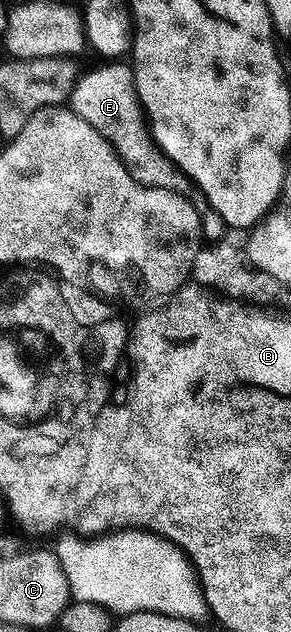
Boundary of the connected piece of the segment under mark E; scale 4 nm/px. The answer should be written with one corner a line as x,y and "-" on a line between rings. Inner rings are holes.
106,61
101,65
103,67
98,67
95,71
83,70
79,74
68,100
70,110
84,117
84,121
88,121
88,125
92,125
92,129
96,129
96,133
100,133
100,137
104,137
104,141
112,145
112,149
137,183
186,196
202,217
203,236
210,241
222,241
228,234
228,228
220,213
212,209
210,202
194,186
193,181
154,144
154,136
150,133
150,125
136,93
133,66
126,61

